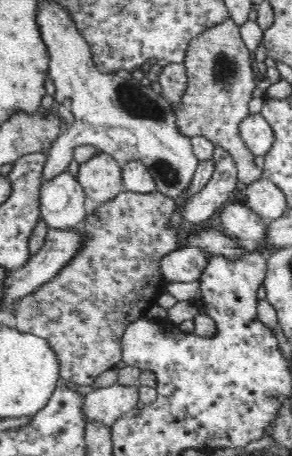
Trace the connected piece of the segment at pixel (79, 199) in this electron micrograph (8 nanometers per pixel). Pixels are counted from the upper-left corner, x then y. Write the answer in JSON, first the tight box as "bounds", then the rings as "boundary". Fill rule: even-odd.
{"bounds":[40,171,86,228],"boundary":[[[67,171],[53,179],[42,179],[40,212],[48,227],[81,228],[86,220],[86,193]]]}

